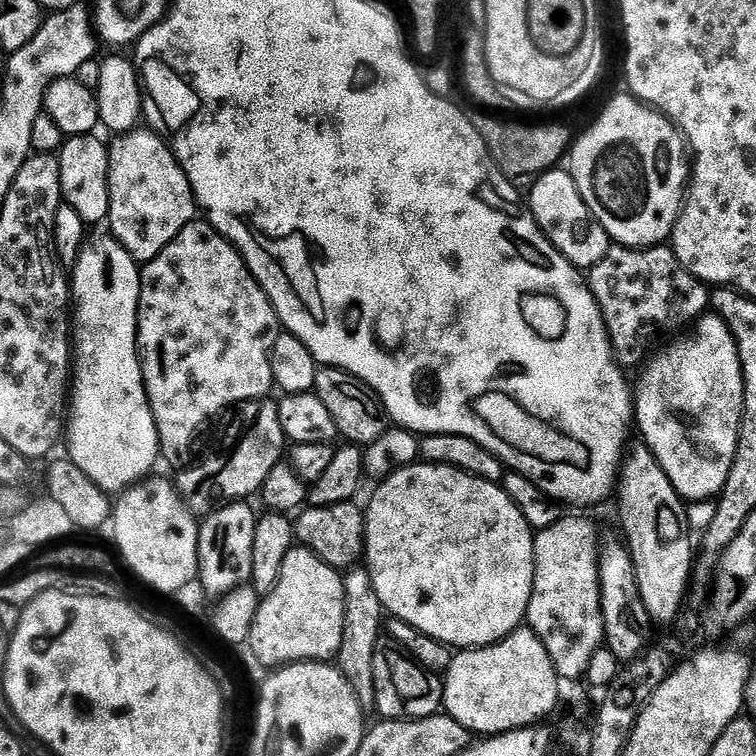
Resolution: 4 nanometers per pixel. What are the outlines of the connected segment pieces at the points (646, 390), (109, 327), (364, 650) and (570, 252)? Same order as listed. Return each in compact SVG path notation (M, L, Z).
M705 314L700 317L694 331L693 336L685 335L680 338L685 340L669 343L665 352L657 351L647 361L640 389L634 392L635 427L640 427L643 443L648 445L670 478L676 493L688 502L711 501L719 497L736 457L740 419L744 413L744 371L728 323L719 315Z
M115 236L87 237L86 243L80 250L80 256L76 260L76 266L70 276L70 292L74 297L74 379L70 384L70 427L66 432L66 444L68 440L67 455L80 469L90 477L103 492L120 494L132 487L133 484L145 479L153 471L156 460L161 459L160 439L154 422L154 414L148 405L148 391L144 385L144 370L140 367L140 350L138 347L138 321L140 318L140 268L138 261L118 243Z
M356 566L351 570L345 571L343 573L344 577L344 629L342 630L342 646L340 647L340 651L338 653L338 667L341 672L344 673L344 676L347 677L348 681L351 682L352 688L356 691L356 697L360 699L360 704L366 710L372 710L376 707L376 691L374 690L374 658L376 657L377 648L381 647L382 640L380 640L380 632L382 636L382 629L386 624L386 613L384 611L384 607L382 606L382 602L378 598L378 594L374 590L374 586L372 585L372 576L368 572L367 567L364 566Z
M553 170L535 177L530 207L532 217L557 250L572 265L581 270L590 270L597 264L610 247L608 231L599 224L592 211L586 206L571 171Z

